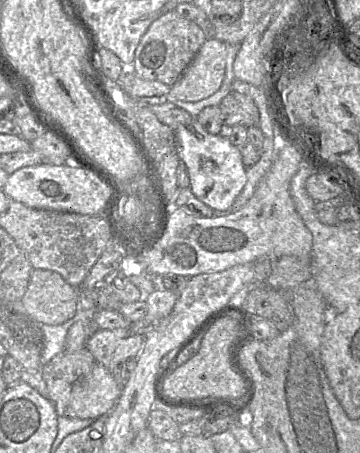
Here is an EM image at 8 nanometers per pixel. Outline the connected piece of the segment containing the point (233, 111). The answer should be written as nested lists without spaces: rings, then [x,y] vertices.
[[[232,90],[219,104],[224,124],[259,127],[260,114],[253,99],[243,93]]]

